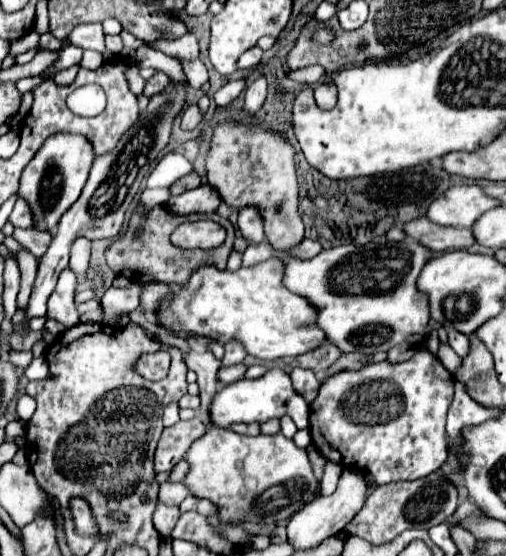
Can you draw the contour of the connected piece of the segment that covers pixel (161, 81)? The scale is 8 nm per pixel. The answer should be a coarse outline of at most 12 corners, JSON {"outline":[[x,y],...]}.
{"outline":[[163,71],[145,83],[145,95],[151,97],[169,85],[169,77]]}

